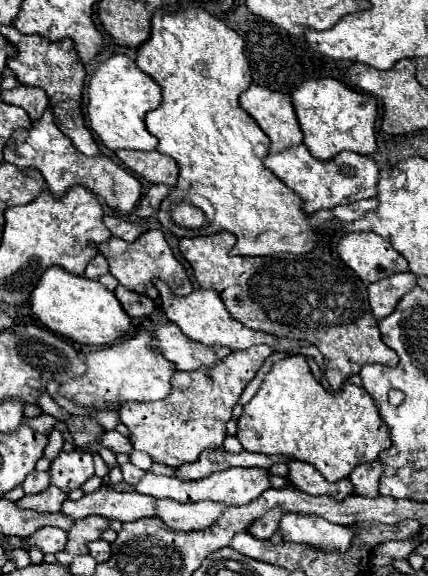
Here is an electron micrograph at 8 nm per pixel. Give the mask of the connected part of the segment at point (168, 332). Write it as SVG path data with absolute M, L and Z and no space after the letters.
M163 324L157 326L155 332L157 348L163 352L167 360L177 364L177 370L199 370L203 366L213 366L217 360L223 360L231 354L229 348L221 346L203 346L187 338L179 326L175 324Z

